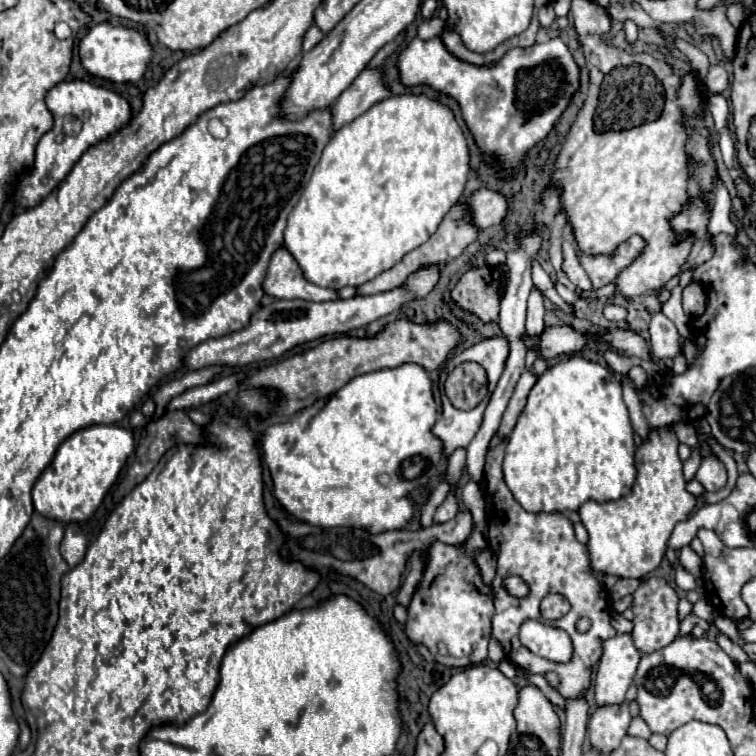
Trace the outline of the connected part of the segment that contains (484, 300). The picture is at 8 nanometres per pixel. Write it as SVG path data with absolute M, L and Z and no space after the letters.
M470 269L462 275L458 285L452 289L452 299L478 315L482 321L498 321L500 307L500 271L496 269Z

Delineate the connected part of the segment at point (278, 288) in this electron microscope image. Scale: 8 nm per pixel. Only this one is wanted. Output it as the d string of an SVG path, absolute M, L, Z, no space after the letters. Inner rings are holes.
M280 247L270 259L264 289L268 295L278 299L332 301L338 297L334 289L324 289L306 281L304 275L300 273L300 267L296 265L296 259L284 247Z

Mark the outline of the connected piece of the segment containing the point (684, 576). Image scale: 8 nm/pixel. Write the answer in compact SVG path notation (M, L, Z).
M680 563L674 565L674 571L676 571L676 585L678 585L678 589L682 589L684 593L696 589L696 579L688 571L684 571L684 567Z

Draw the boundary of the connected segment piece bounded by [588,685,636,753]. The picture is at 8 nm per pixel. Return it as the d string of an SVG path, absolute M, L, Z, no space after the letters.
M632 685L622 705L598 707L592 713L588 721L588 739L592 749L600 749L600 753L612 753L614 749L620 747L620 741L626 735L632 719L628 713L628 701L632 701L634 697L636 697L636 687Z

